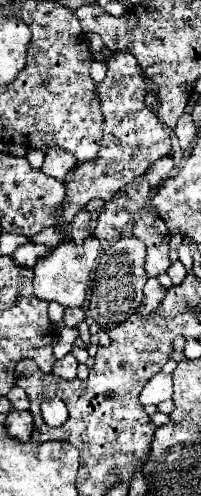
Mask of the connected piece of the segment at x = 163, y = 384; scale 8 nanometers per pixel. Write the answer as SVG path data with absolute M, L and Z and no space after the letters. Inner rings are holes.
M158 372L154 378L150 378L140 394L140 402L144 406L146 404L160 404L168 398L172 398L172 376L164 374L164 372Z

